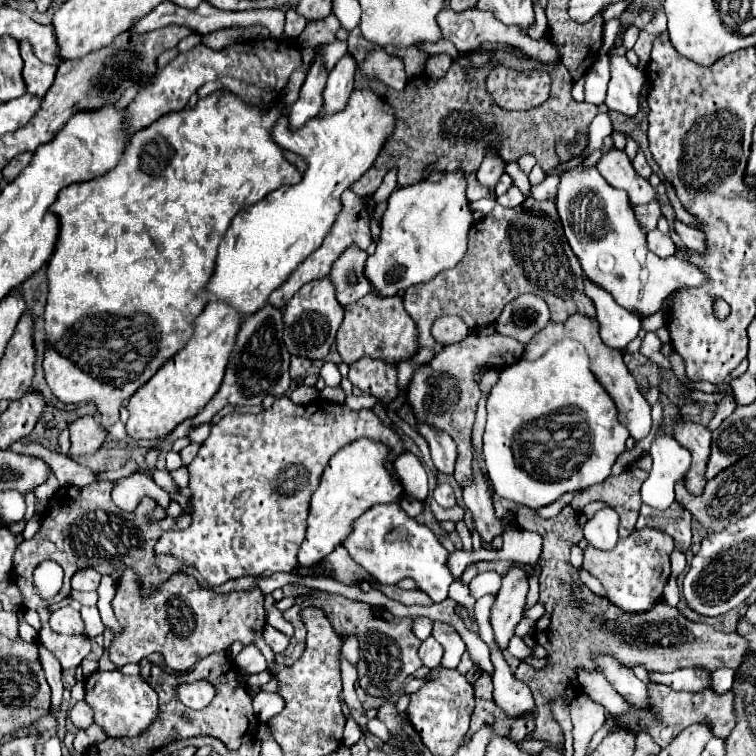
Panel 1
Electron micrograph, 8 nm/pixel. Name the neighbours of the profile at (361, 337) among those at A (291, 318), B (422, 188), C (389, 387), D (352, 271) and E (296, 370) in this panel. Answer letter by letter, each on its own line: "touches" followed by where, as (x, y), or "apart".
A: touches (340, 324)
B: touches (382, 295)
C: touches (373, 358)
D: touches (358, 299)
E: apart

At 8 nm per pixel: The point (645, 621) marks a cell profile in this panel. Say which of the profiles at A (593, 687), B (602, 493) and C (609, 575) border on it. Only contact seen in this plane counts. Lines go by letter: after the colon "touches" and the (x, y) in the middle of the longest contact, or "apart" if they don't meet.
A: touches (583, 669)
B: touches (574, 509)
C: touches (630, 611)

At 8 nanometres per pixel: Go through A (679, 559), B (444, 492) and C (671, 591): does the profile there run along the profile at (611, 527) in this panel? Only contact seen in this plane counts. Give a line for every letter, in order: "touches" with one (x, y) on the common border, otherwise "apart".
A: apart
B: apart
C: apart

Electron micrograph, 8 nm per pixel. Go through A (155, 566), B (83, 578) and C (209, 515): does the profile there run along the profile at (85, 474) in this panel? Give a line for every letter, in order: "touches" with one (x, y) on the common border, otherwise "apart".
A: touches (78, 486)
B: apart
C: apart

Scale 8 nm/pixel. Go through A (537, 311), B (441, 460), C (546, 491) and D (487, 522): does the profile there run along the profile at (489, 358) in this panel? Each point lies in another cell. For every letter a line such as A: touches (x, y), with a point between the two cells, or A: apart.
A: touches (511, 337)
B: touches (451, 439)
C: touches (511, 364)
D: touches (472, 472)

